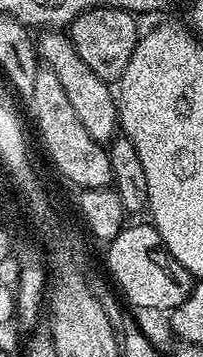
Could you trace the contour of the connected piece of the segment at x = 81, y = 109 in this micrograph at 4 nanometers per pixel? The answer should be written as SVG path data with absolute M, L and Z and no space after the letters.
M45 29L35 39L36 52L40 62L48 70L59 77L59 83L63 85L63 93L67 93L67 101L71 101L71 109L75 109L75 117L83 121L83 129L91 133L91 137L97 143L108 145L113 142L119 131L119 116L117 113L117 101L115 91L106 80L100 79L90 67L75 53L72 41L68 34L57 29Z

